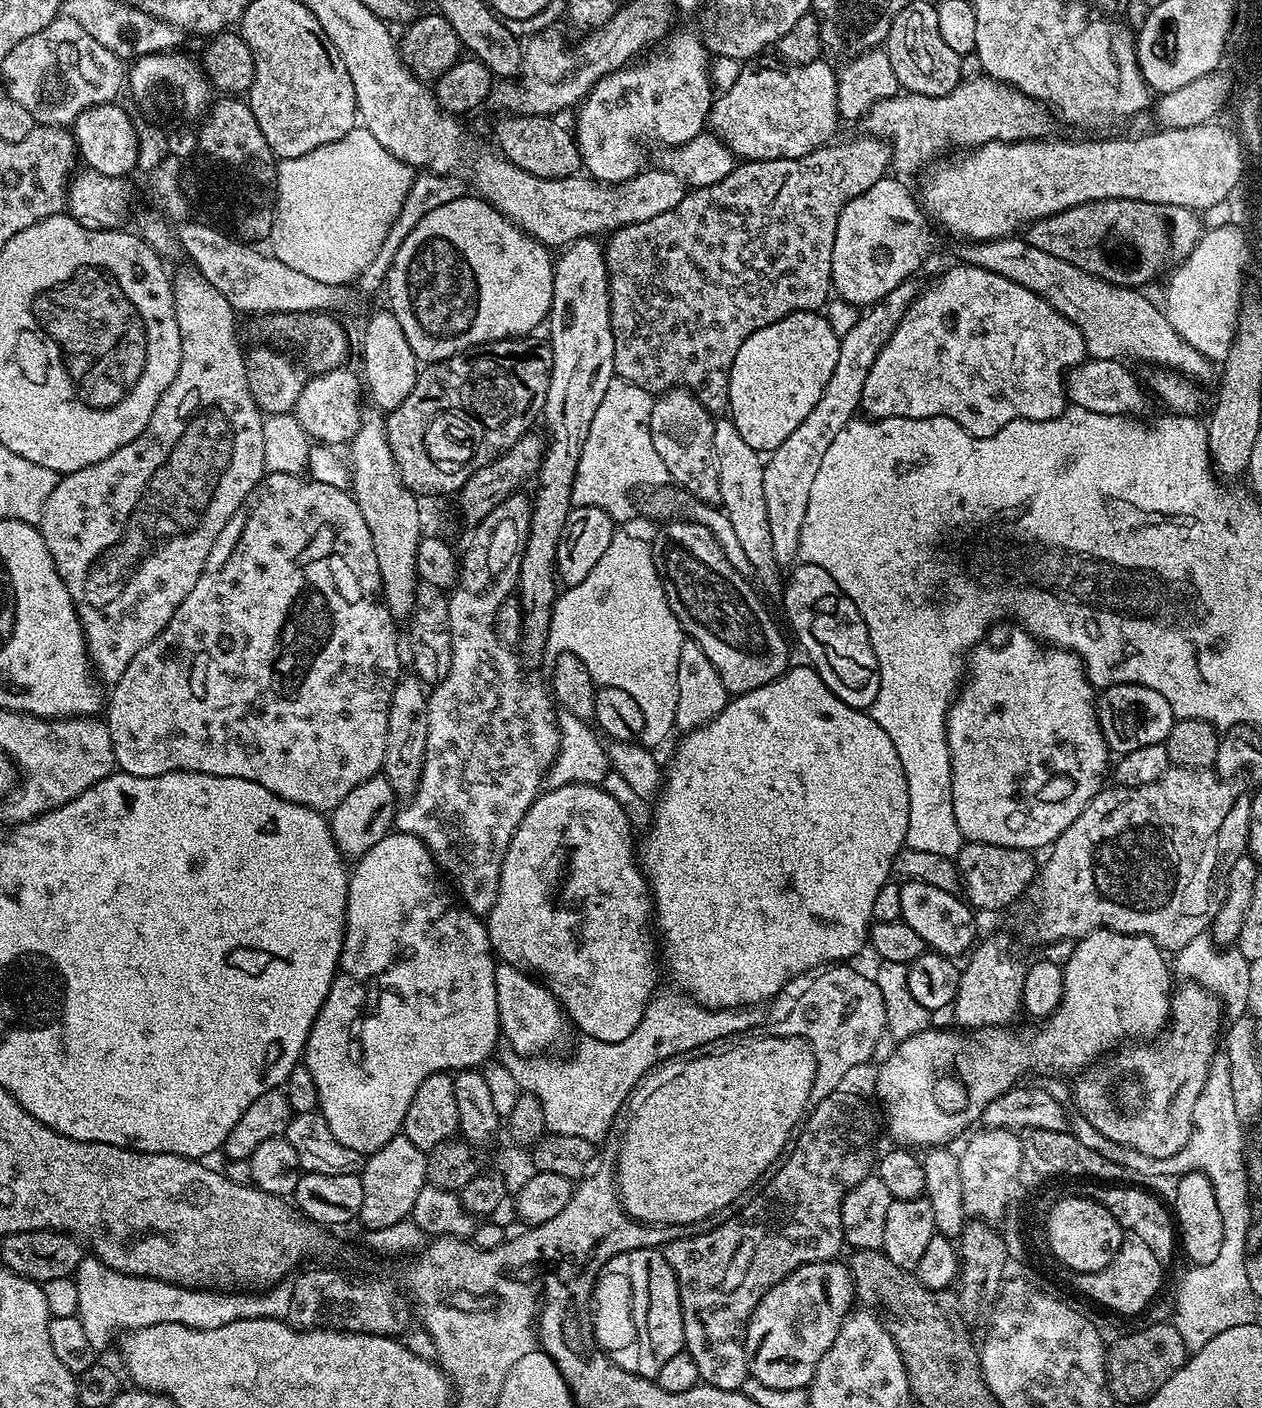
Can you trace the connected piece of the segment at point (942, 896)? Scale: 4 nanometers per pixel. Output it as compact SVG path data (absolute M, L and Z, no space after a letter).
M928 880L903 881L900 884L900 893L902 894L900 919L906 926L910 926L910 930L917 932L931 951L940 956L960 958L960 955L963 957L977 943L977 913L959 895L956 897L954 893L947 892L946 889L939 888Z

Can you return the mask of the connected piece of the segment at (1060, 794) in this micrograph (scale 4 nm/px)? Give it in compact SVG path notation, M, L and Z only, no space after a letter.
M997 622L988 630L987 636L968 653L966 657L966 679L958 695L948 709L948 749L952 759L952 805L958 830L965 841L981 840L994 846L1007 848L1047 849L1078 818L1078 814L1105 787L1104 771L1109 771L1110 749L1100 729L1100 720L1096 716L1098 700L1097 689L1093 688L1084 673L1084 664L1080 657L1066 648L1049 646L1031 636L1025 628L1015 622Z

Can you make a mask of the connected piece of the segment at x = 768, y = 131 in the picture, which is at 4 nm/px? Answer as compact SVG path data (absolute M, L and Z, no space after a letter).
M753 58L739 65L740 73L728 92L715 97L707 127L732 149L741 161L802 158L825 147L841 123L838 108L837 69L821 58L809 64L785 66Z

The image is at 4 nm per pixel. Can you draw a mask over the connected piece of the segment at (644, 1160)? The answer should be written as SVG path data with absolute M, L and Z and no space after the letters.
M767 1034L751 1036L744 1038L749 1038L749 1040L744 1040L741 1044L729 1043L724 1046L729 1046L729 1048L724 1048L721 1052L704 1050L699 1054L688 1054L683 1058L676 1058L665 1063L659 1069L661 1072L660 1077L656 1080L656 1085L633 1106L632 1113L629 1114L628 1121L624 1124L624 1133L620 1136L620 1153L616 1156L616 1168L614 1167L614 1179L616 1190L620 1194L620 1204L627 1210L629 1216L641 1220L644 1224L689 1225L702 1218L710 1218L714 1210L722 1206L730 1206L730 1202L734 1202L738 1194L749 1191L760 1179L760 1175L782 1154L790 1134L800 1123L809 1107L810 1090L814 1086L816 1077L814 1050L801 1036L769 1036Z

